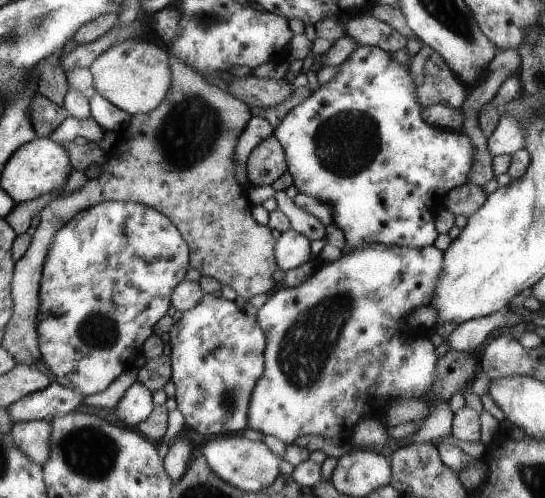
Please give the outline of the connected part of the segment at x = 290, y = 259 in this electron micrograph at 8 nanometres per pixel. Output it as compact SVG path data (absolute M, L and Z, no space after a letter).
M292 229L281 232L274 246L278 268L286 271L309 260L310 240Z

